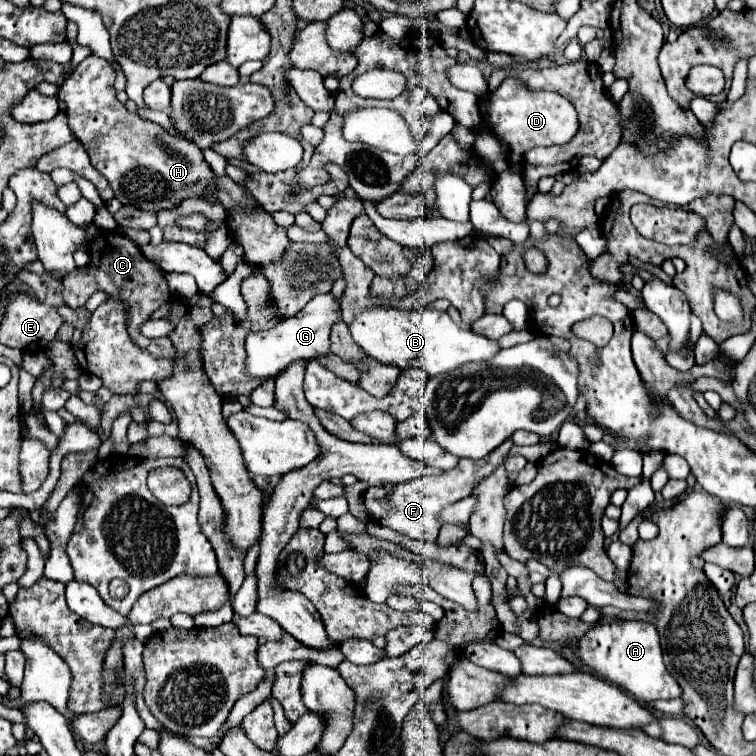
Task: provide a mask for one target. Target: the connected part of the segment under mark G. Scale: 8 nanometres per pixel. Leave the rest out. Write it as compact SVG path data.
M331 291L325 295L315 297L311 303L307 303L299 315L285 319L277 327L261 333L249 333L247 337L247 371L253 377L273 377L281 369L285 369L291 361L305 359L309 361L311 357L317 355L327 355L331 353L329 349L329 329L341 315L341 305L339 297L335 297Z

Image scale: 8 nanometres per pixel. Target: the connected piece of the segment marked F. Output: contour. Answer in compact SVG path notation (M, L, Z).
M507 439L503 441L503 445L499 445L497 449L493 449L493 453L489 453L487 457L479 459L479 461L471 461L471 459L459 459L459 465L455 469L443 471L441 475L435 477L421 477L415 481L407 481L407 483L399 483L393 487L369 487L363 495L365 507L371 513L373 521L387 525L411 539L417 541L427 541L427 543L435 543L437 535L439 535L439 513L443 507L471 495L471 489L489 473L493 473L505 459L507 451L511 449L513 441Z

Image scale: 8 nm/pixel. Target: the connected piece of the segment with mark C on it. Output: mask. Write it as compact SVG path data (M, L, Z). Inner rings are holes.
M101 231L99 237L91 243L91 261L85 273L75 271L69 277L63 279L63 297L65 303L69 307L79 307L83 305L95 291L103 291L107 295L115 295L121 297L131 311L129 317L129 331L131 337L135 339L135 343L141 349L147 349L149 353L157 355L157 357L165 357L165 359L173 359L175 357L175 347L169 339L147 339L141 335L141 323L151 319L151 313L155 309L159 309L171 295L169 285L165 281L165 275L159 267L155 267L151 261L147 261L141 253L141 249L129 241L123 235L115 235L111 231Z

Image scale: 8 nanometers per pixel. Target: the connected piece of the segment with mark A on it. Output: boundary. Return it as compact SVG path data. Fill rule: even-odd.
M619 621L611 625L597 625L579 641L581 661L593 669L595 675L619 685L637 701L651 703L657 699L681 697L681 687L667 671L659 645L657 629L643 621Z

